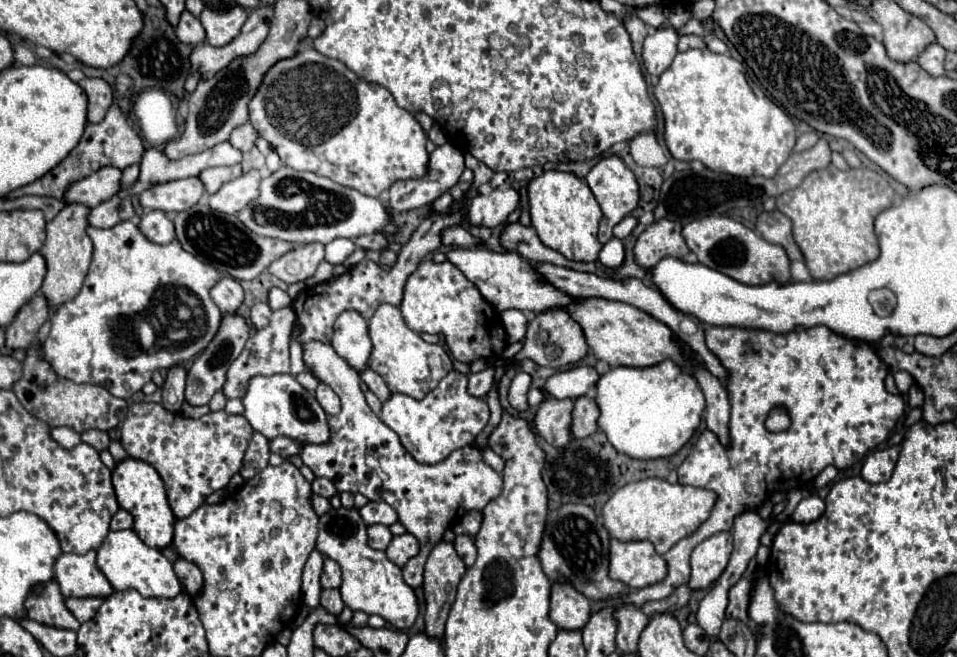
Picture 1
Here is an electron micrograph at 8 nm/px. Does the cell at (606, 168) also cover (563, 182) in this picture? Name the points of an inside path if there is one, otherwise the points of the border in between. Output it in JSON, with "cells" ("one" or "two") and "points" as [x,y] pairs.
{"cells":"two","points":[[584,180],[591,188],[602,211],[602,219],[598,228],[598,240],[602,244]]}

